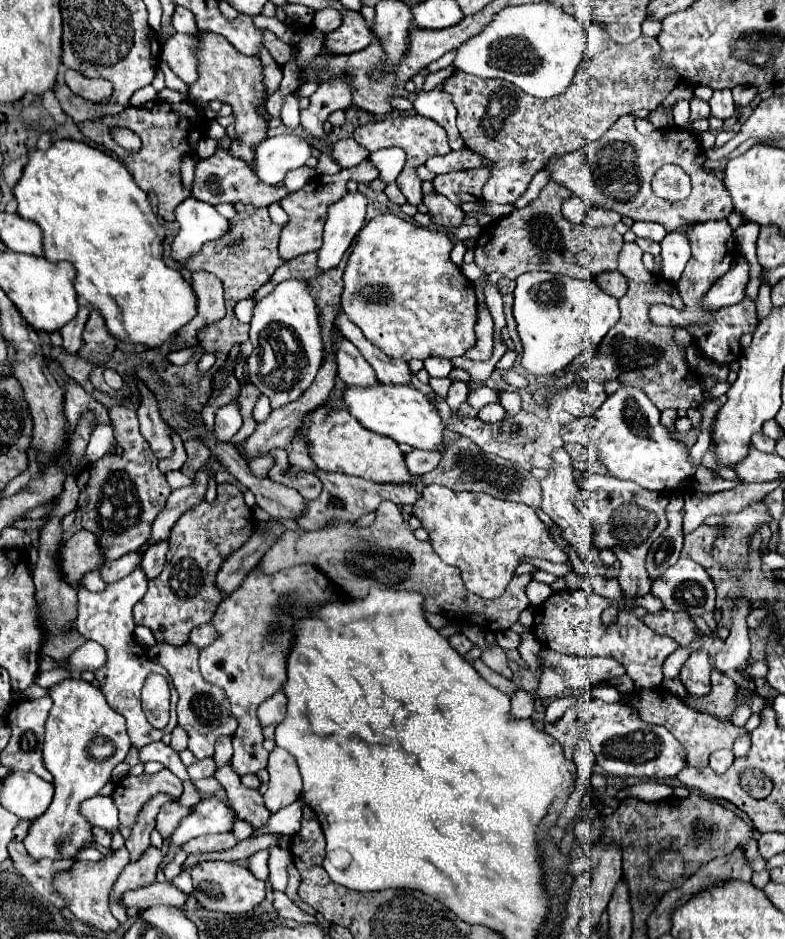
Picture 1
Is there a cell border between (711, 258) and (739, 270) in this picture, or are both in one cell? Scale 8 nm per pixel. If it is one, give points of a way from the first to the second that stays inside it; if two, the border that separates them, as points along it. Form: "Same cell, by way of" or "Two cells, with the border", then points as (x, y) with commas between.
Two cells, with the border (706, 313), (706, 310), (701, 308), (701, 298), (722, 275), (725, 275), (731, 269), (731, 266), (740, 255)

